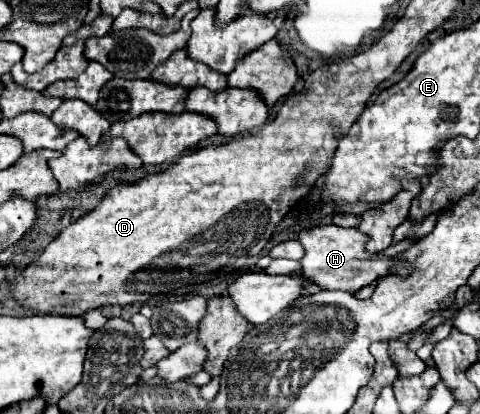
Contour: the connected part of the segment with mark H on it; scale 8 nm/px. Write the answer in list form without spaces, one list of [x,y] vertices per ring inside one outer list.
[[[322,224],[298,234],[298,242],[304,246],[304,258],[300,260],[298,274],[308,278],[322,290],[344,290],[356,294],[360,288],[370,286],[378,278],[390,274],[390,270],[398,270],[400,262],[394,258],[386,258],[382,254],[368,254],[364,250],[364,234],[356,228],[340,228],[334,224]]]

